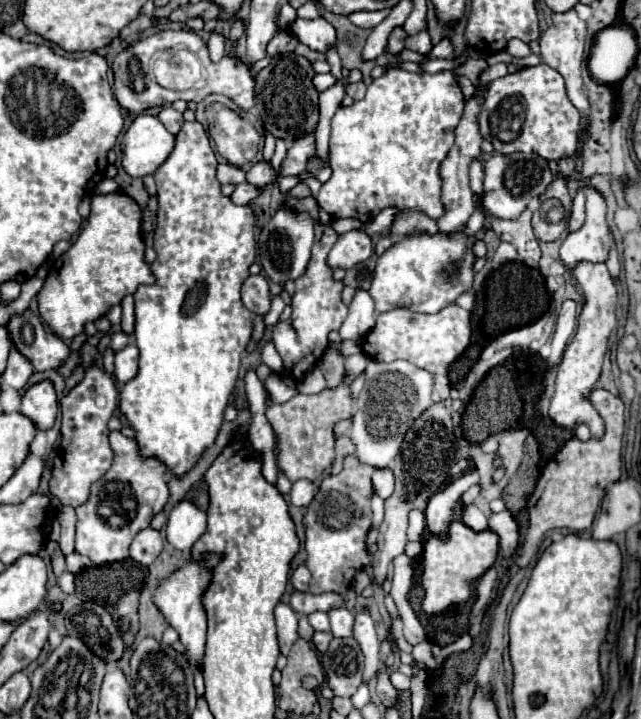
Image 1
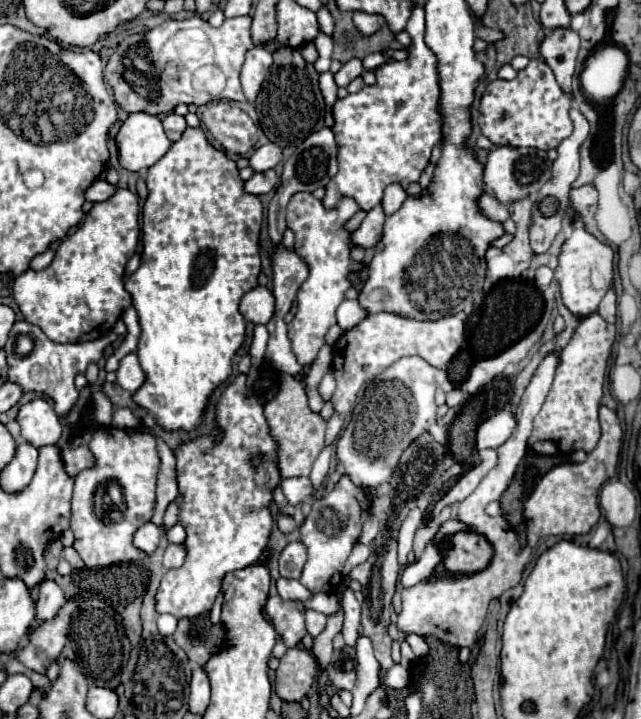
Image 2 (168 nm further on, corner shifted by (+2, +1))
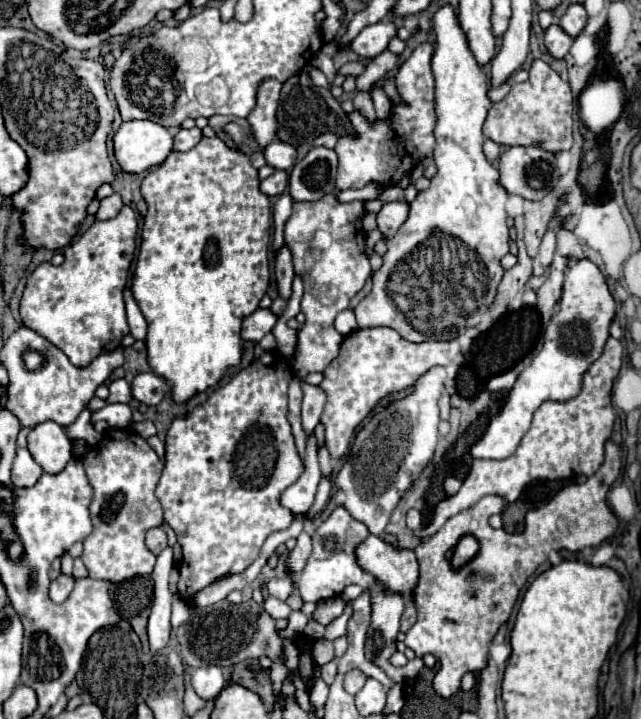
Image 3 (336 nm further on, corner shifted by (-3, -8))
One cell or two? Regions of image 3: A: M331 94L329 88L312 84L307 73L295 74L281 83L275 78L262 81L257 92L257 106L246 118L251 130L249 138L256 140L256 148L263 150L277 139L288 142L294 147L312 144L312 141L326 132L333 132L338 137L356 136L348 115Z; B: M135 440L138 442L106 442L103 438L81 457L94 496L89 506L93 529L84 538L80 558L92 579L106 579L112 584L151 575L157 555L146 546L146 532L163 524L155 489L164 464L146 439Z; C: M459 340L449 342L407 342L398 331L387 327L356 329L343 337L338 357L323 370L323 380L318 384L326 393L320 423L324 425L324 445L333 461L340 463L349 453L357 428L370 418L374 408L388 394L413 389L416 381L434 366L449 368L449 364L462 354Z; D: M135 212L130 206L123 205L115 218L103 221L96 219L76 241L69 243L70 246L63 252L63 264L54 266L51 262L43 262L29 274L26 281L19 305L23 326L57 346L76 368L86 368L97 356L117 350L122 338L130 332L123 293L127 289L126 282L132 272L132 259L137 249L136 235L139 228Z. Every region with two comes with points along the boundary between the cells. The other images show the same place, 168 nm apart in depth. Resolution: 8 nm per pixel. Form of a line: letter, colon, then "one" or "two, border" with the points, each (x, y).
A: two, border (283, 83), (277, 109), (277, 138)
B: one
C: one
D: one

